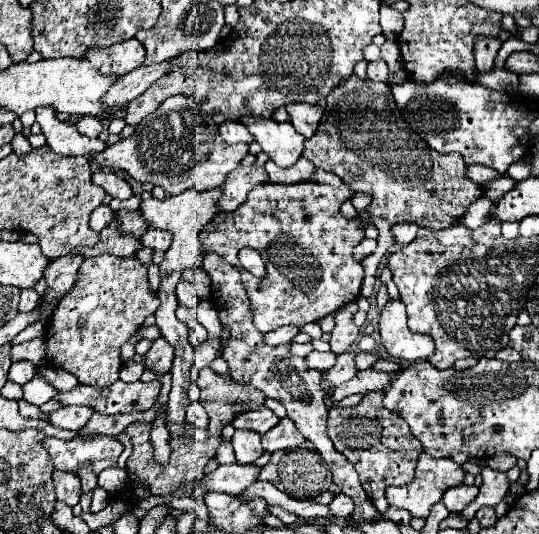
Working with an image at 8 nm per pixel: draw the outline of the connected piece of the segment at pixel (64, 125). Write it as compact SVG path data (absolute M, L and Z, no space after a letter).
M41 106L35 108L35 116L37 122L41 126L43 136L47 138L47 144L51 150L55 150L57 154L65 154L65 156L87 156L91 152L99 152L105 150L105 142L97 140L97 138L87 138L81 136L75 128L75 124L69 122L61 122L57 118L57 112L53 106Z

